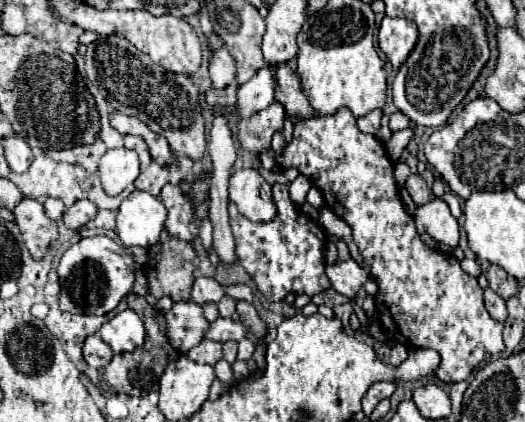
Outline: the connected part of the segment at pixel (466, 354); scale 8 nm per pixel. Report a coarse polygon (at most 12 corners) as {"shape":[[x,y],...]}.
{"shape":[[348,108],[276,158],[352,228],[378,320],[444,382],[504,350],[502,322],[404,212],[384,142]]}

